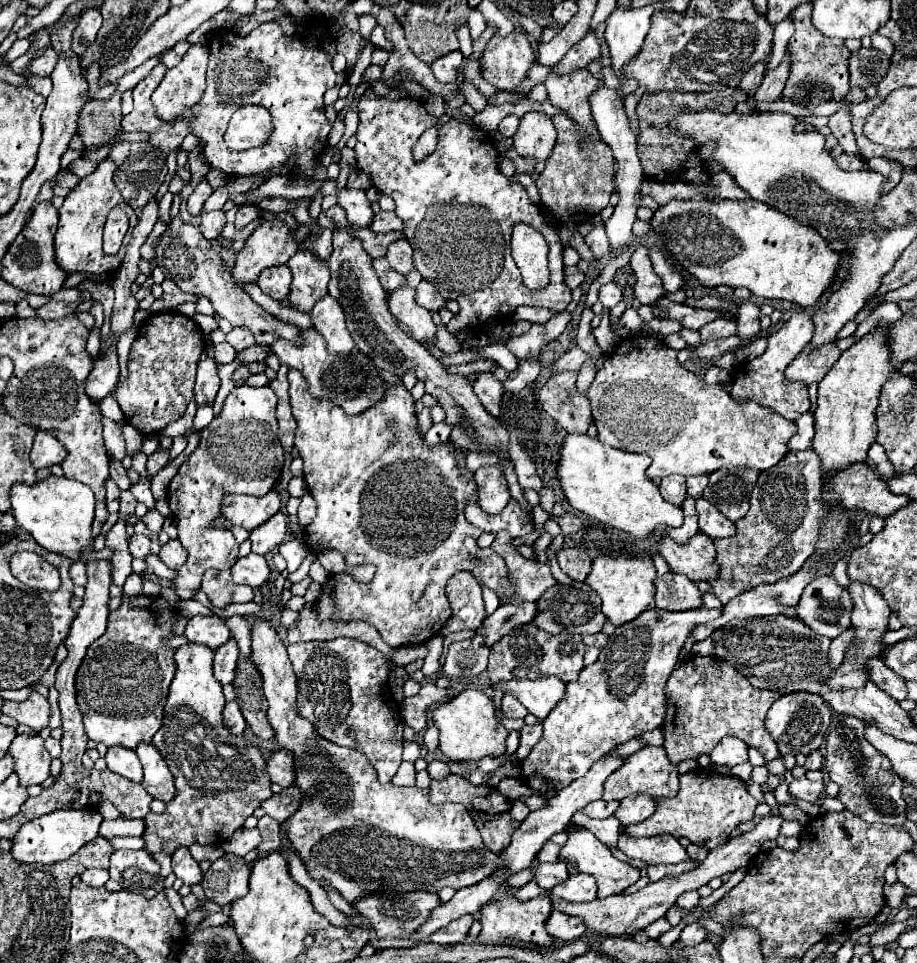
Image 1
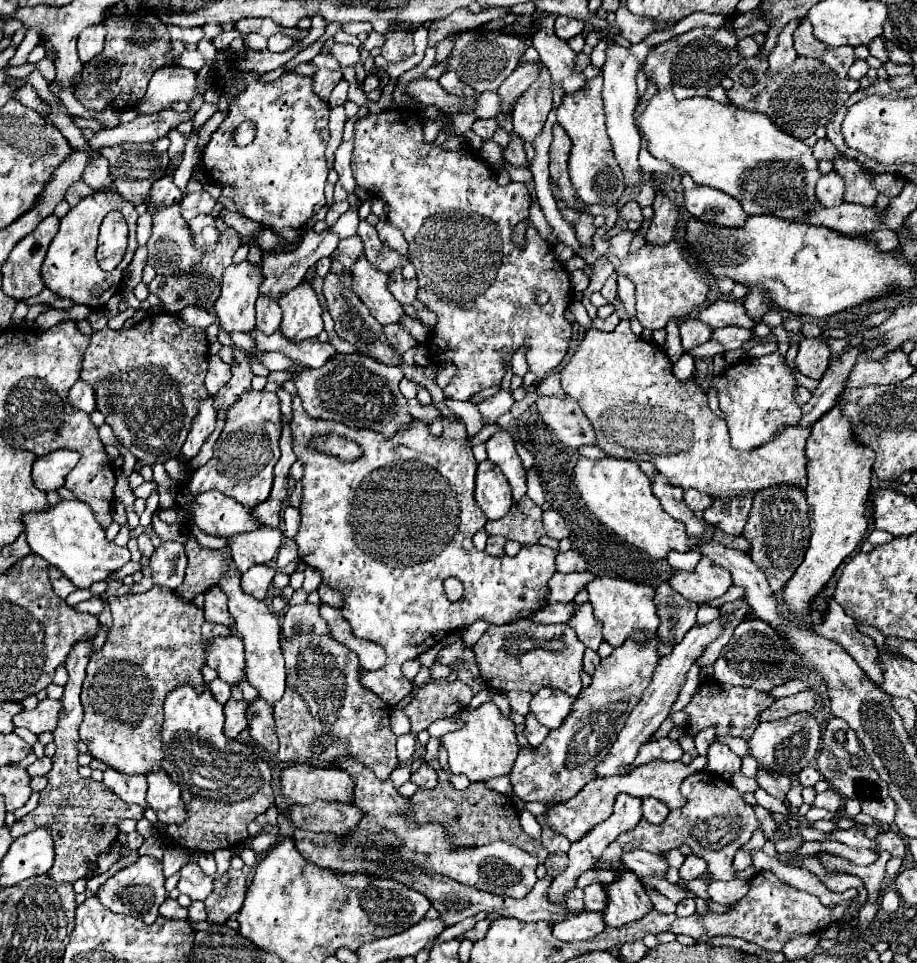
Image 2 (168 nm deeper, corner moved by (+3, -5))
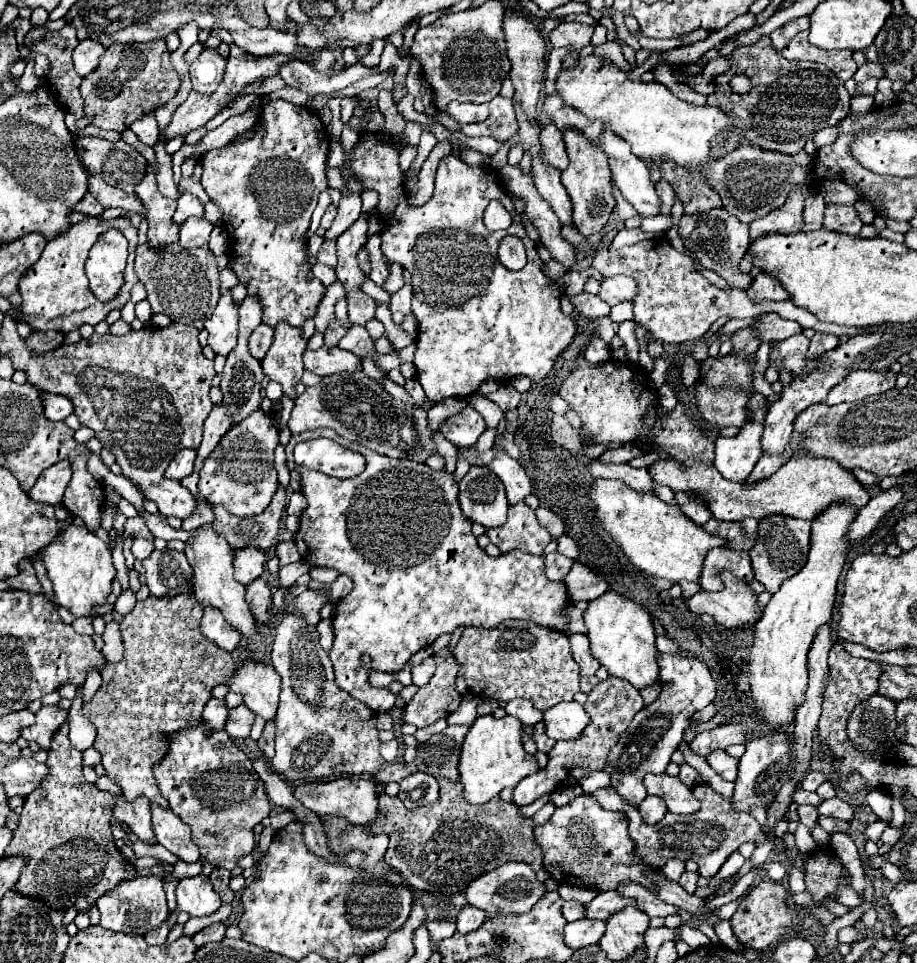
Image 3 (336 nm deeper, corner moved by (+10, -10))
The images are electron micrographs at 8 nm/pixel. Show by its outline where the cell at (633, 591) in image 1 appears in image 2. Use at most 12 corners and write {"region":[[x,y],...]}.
{"region":[[603,575],[587,585],[603,639],[655,635],[651,585]]}

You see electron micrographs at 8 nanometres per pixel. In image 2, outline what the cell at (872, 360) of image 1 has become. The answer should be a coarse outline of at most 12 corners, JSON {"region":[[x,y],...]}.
{"region":[[837,403],[807,439],[811,541],[783,589],[809,601],[867,531],[875,451]]}

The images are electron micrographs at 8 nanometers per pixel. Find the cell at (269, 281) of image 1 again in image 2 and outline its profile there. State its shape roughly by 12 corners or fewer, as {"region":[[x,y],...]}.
{"region":[[257,299],[257,327],[269,335],[281,323],[279,301]]}

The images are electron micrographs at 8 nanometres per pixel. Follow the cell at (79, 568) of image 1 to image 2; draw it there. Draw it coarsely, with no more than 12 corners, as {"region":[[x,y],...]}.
{"region":[[51,567],[51,585],[61,599],[75,591],[75,585],[59,569]]}

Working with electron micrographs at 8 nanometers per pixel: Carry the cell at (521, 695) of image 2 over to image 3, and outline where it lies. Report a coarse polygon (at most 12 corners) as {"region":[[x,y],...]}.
{"region":[[512,700],[506,714],[524,726],[536,726],[542,712],[530,700]]}

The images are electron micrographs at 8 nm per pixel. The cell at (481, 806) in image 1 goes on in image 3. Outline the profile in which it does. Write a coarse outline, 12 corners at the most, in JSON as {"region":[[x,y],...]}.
{"region":[[460,782],[406,810],[380,794],[370,832],[414,890],[462,894],[506,862],[540,870],[532,818]]}

